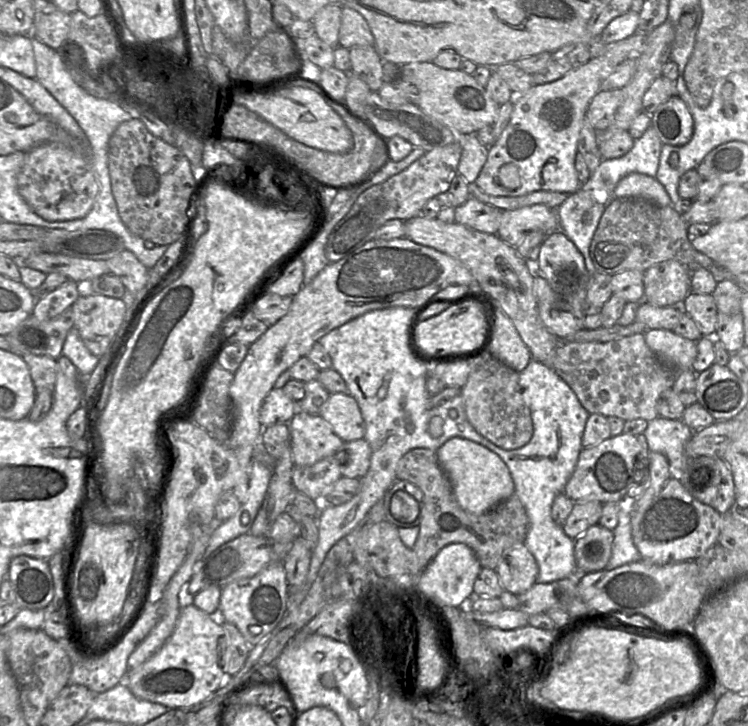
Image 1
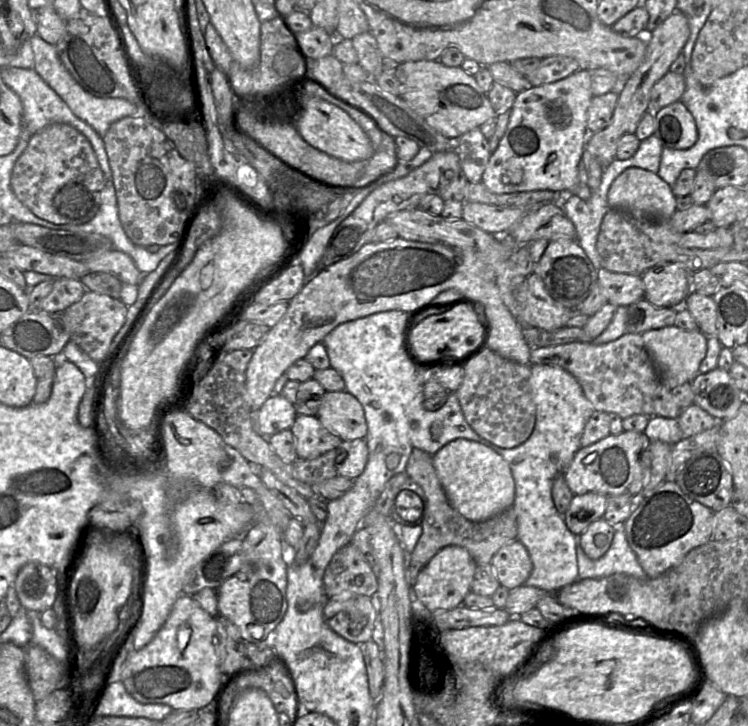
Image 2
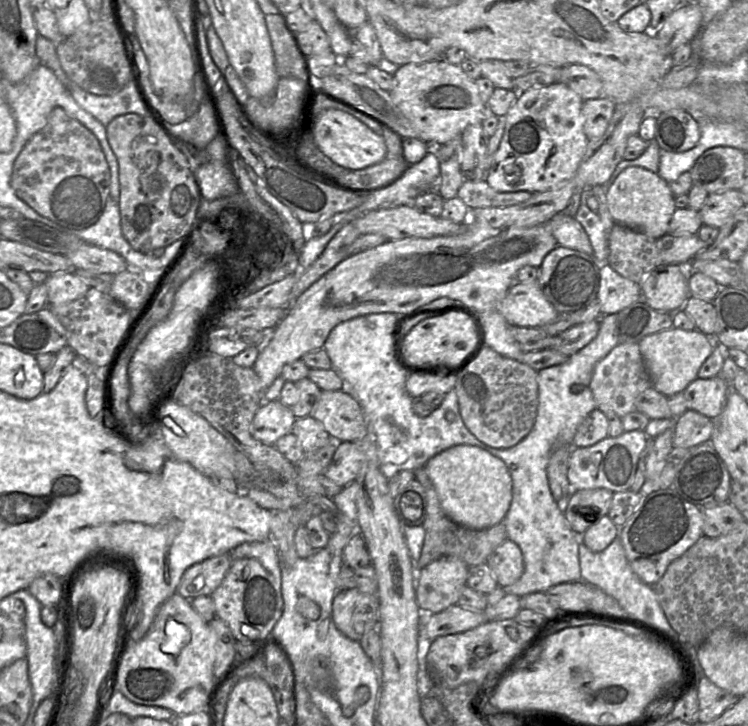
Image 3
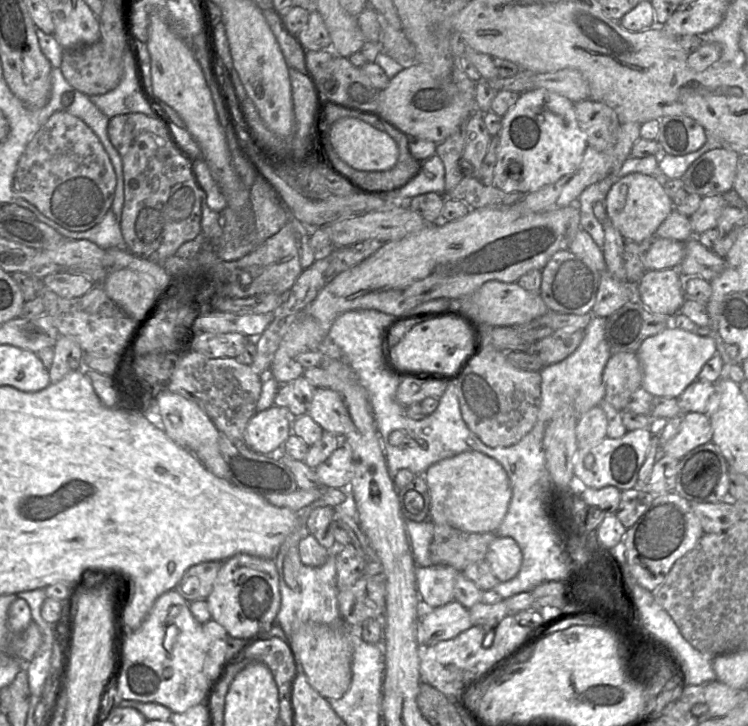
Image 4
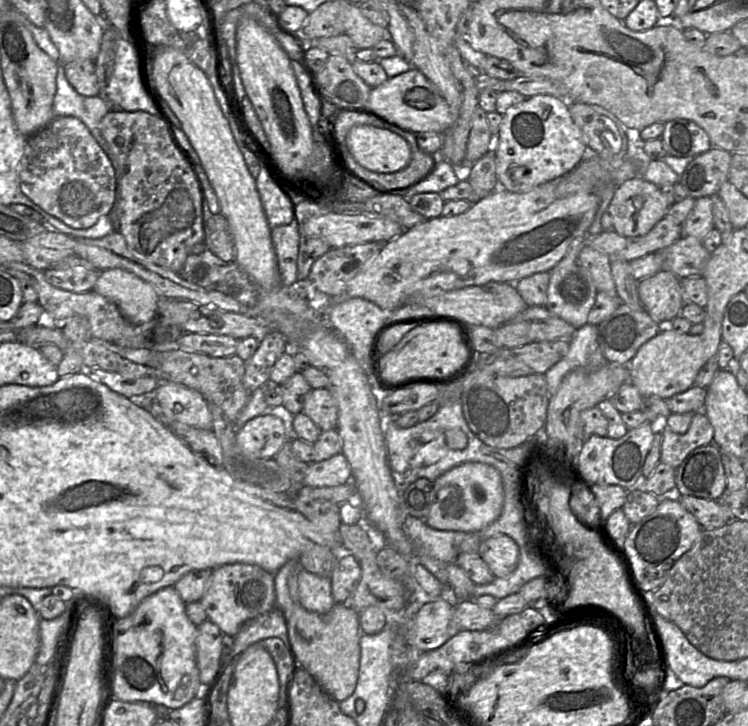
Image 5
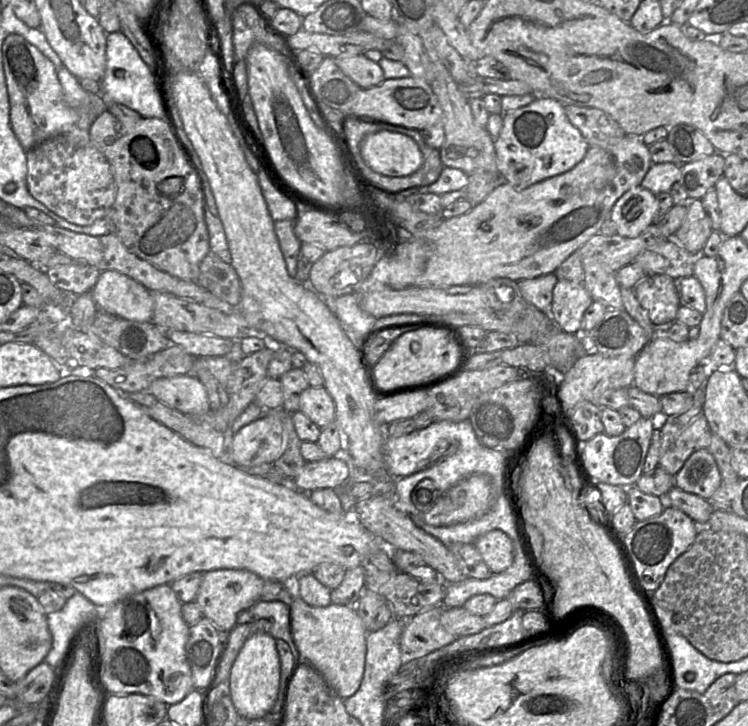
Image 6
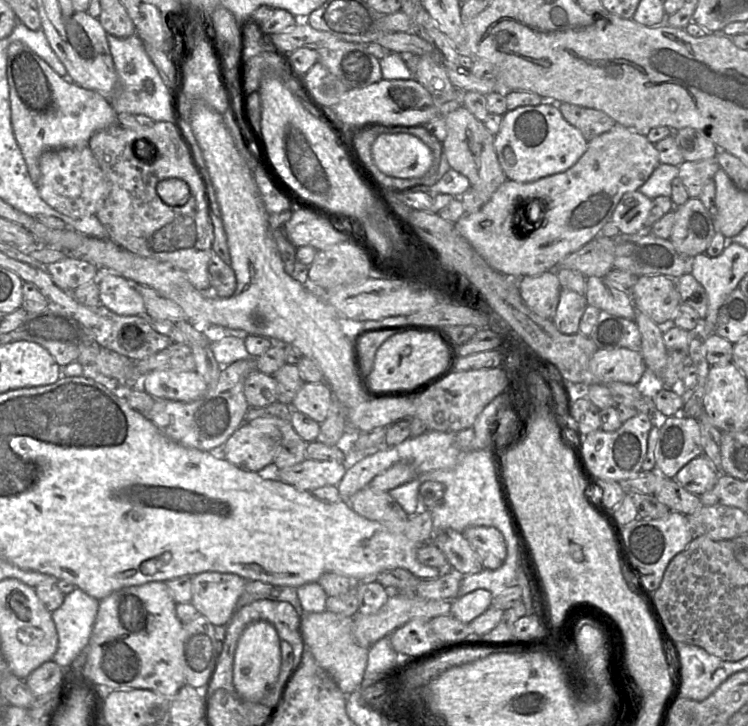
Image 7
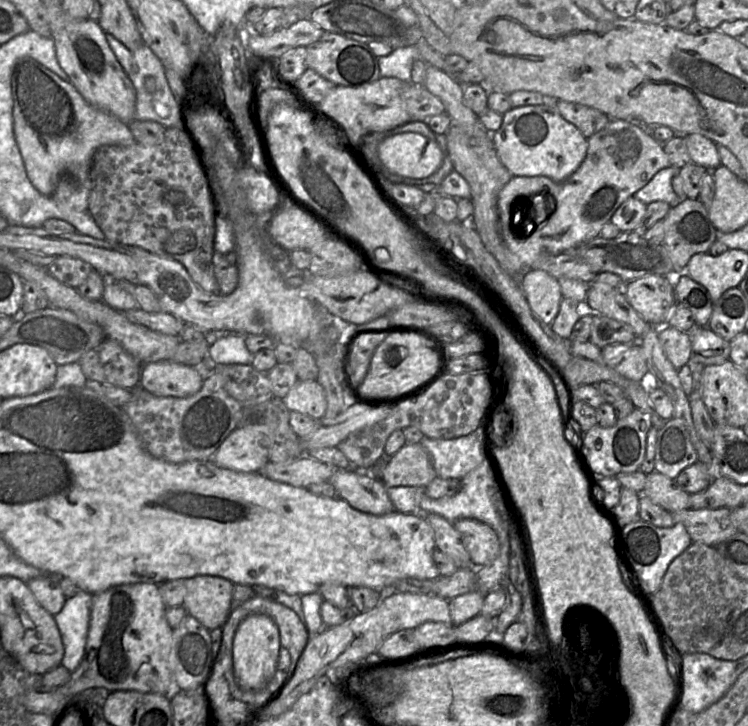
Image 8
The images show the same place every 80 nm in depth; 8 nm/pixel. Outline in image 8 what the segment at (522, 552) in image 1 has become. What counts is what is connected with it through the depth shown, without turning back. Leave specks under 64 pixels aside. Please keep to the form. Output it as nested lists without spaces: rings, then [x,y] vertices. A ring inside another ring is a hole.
[[[463,518],[454,521],[453,525],[475,569],[490,565],[497,558],[500,551],[498,536],[488,524]]]

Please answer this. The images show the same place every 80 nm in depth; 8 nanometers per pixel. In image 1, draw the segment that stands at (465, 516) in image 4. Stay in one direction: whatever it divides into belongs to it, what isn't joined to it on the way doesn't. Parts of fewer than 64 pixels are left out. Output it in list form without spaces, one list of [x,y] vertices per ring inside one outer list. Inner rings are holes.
[[[453,437],[436,451],[436,455],[450,482],[455,499],[462,509],[469,513],[483,514],[515,492],[514,482],[505,462],[497,454],[476,442]]]

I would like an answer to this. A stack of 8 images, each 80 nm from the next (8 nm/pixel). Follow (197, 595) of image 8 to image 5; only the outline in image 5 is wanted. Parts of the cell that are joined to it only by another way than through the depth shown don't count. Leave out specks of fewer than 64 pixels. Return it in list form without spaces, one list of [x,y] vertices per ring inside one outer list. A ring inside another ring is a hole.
[[[244,563],[226,564],[212,569],[206,590],[199,601],[208,617],[223,634],[235,636],[242,625],[276,607],[274,573]]]

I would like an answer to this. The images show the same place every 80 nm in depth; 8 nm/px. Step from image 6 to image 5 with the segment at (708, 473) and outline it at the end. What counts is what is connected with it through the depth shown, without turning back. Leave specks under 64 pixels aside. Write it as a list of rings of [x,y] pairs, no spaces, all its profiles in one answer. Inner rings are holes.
[[[714,443],[693,450],[676,469],[675,496],[720,500],[726,489],[721,450]]]

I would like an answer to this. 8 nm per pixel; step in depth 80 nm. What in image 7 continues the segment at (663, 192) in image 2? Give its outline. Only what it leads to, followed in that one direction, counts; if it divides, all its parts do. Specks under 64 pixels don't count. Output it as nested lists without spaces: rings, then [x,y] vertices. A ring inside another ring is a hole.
[[[640,191],[625,193],[618,202],[611,221],[620,234],[636,234],[645,230],[645,222],[651,210],[652,199]]]

